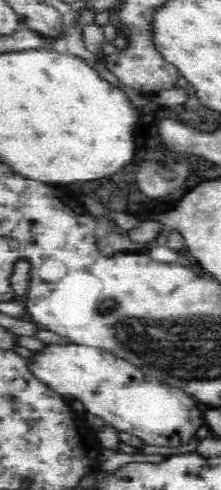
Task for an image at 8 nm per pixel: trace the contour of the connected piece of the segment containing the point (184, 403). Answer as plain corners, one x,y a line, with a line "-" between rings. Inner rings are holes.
71,341
63,344
46,343
45,349
35,352
33,359
29,359
29,366
31,366
31,374
51,387
59,396
69,396
71,399
81,401
87,413
102,418
106,425
112,426
117,431
137,436
147,445
163,447
185,445
193,441
193,435
196,435
197,429
203,425
203,413
193,397
189,397
181,389
169,387
160,380
149,378
139,367
114,357
103,348
92,348

